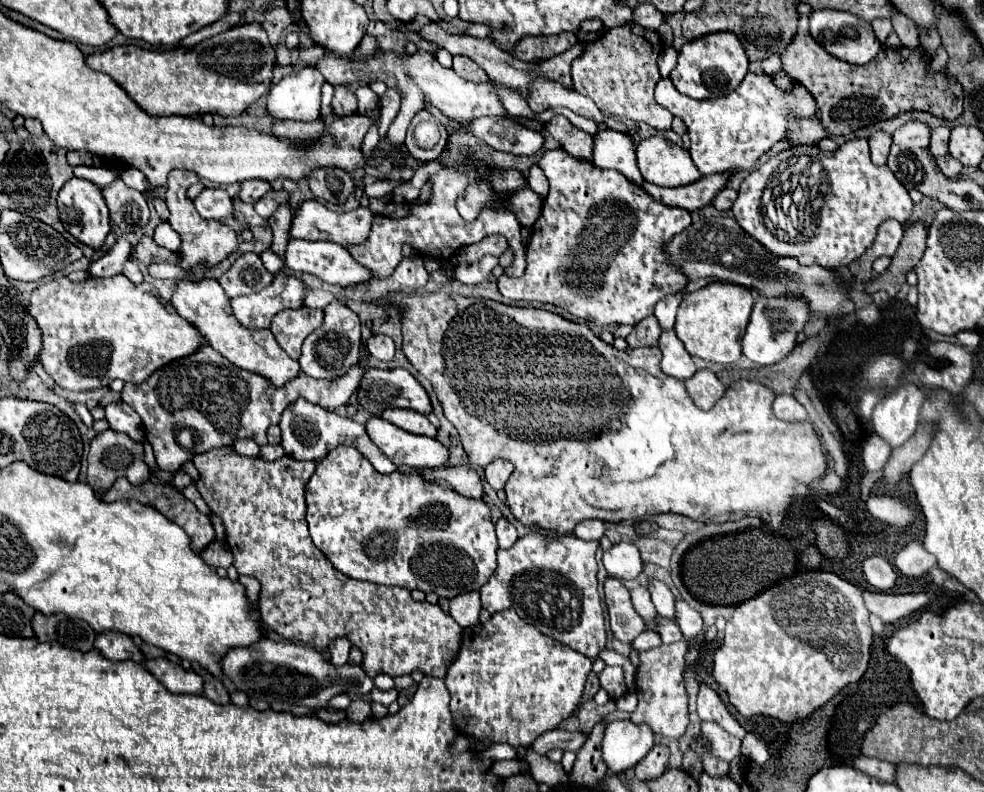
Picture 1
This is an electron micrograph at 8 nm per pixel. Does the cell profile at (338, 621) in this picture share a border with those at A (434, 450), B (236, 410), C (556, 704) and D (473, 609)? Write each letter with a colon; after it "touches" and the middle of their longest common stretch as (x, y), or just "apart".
A: apart
B: touches (211, 449)
C: touches (456, 654)
D: touches (455, 621)

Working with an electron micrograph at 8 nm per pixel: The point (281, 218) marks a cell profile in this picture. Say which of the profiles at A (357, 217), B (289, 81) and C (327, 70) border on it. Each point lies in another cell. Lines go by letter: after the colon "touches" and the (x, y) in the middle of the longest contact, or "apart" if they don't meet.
A: touches (290, 226)
B: apart
C: apart

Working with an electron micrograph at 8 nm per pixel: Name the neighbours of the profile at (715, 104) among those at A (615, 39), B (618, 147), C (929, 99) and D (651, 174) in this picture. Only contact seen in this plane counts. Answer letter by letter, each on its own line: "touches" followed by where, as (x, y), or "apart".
A: touches (659, 103)
B: apart
C: touches (811, 94)
D: touches (694, 162)

